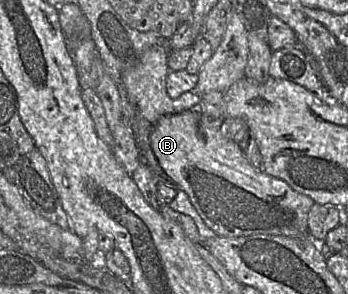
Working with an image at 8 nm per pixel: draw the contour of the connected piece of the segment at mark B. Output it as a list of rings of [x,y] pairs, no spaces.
[[[157,45],[146,50],[131,68],[127,69],[123,75],[123,83],[128,92],[129,98],[134,107],[134,118],[131,123],[131,128],[135,136],[138,147],[140,148],[146,163],[150,166],[153,172],[157,175],[160,182],[164,182],[177,190],[186,192],[189,199],[205,224],[213,230],[217,235],[226,237],[241,237],[251,235],[281,235],[287,237],[304,237],[307,236],[307,222],[309,213],[314,201],[301,193],[293,190],[285,181],[270,176],[257,169],[246,157],[240,145],[235,141],[221,135],[221,127],[224,119],[220,117],[205,116],[200,109],[201,96],[195,91],[187,91],[181,94],[178,98],[171,98],[166,91],[166,79],[169,73],[167,64],[170,48],[165,45]]]

